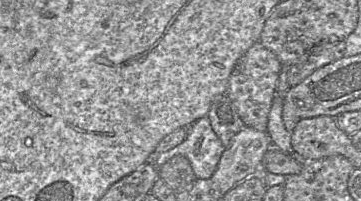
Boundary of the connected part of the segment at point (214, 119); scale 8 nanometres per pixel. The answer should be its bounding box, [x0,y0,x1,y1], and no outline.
[207,94,245,148]

